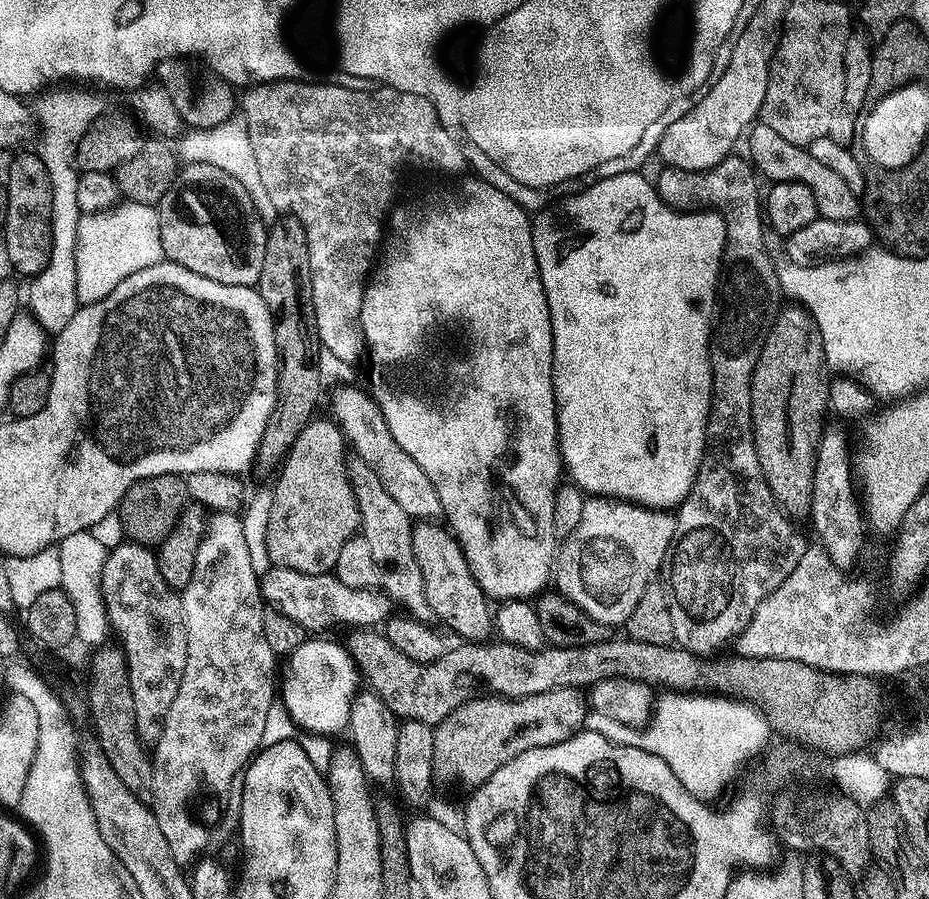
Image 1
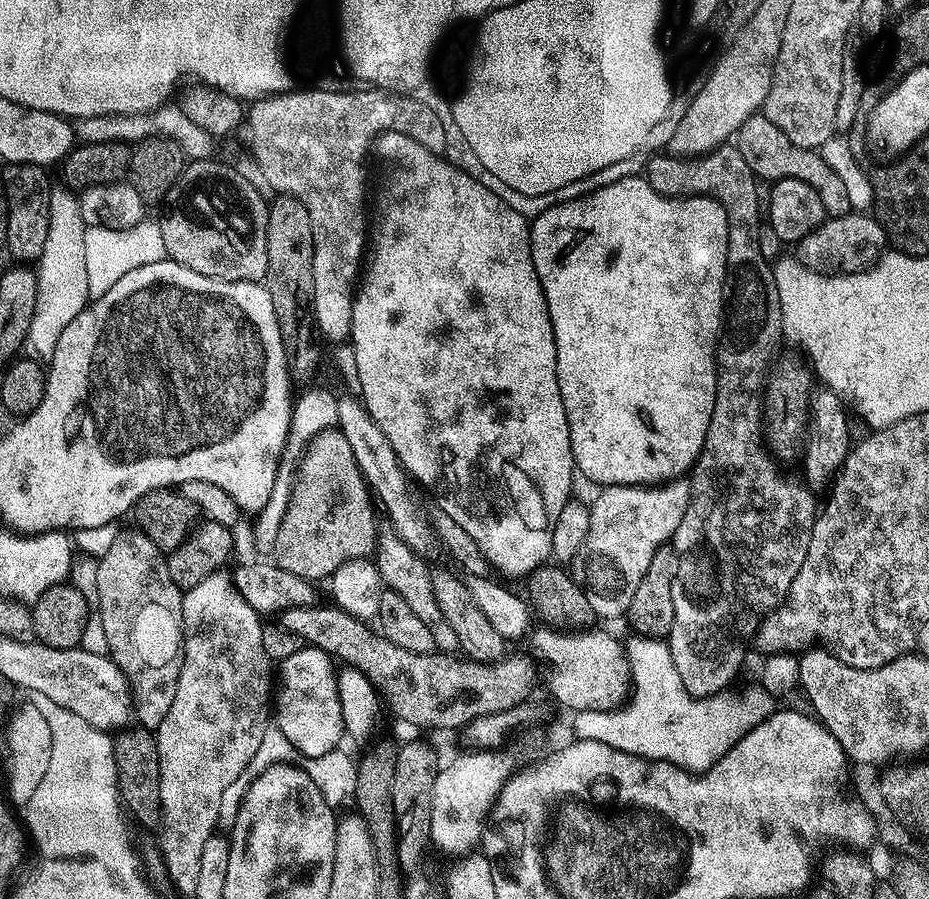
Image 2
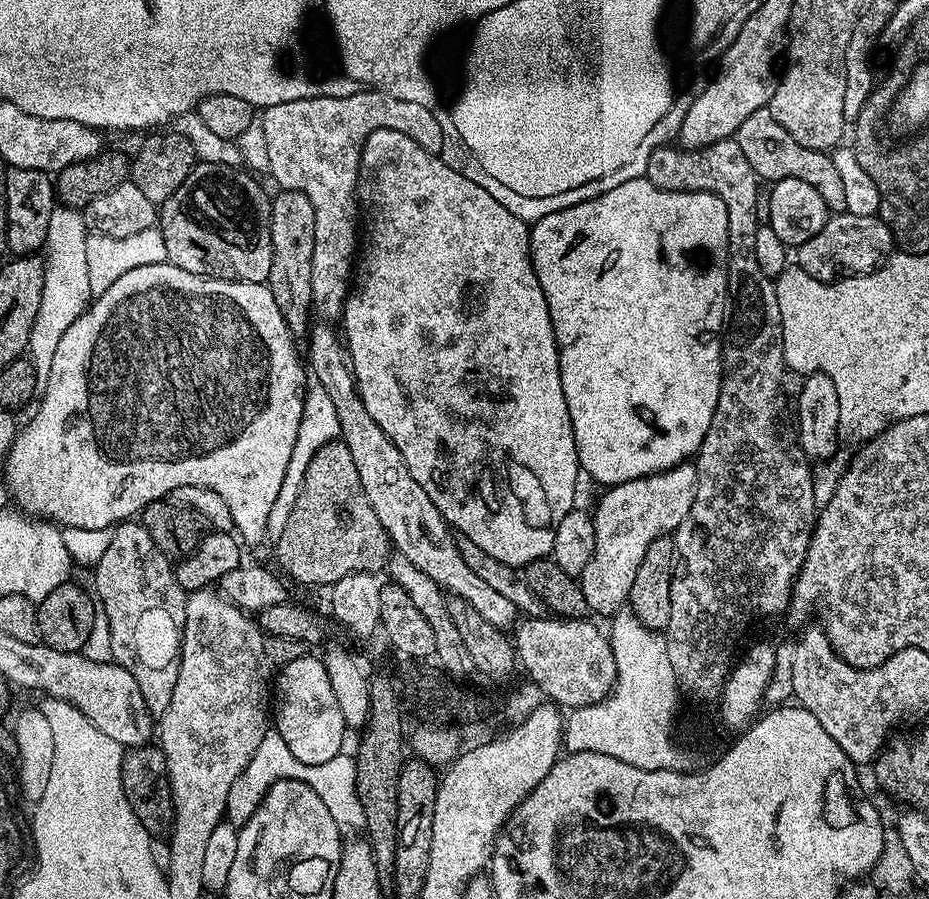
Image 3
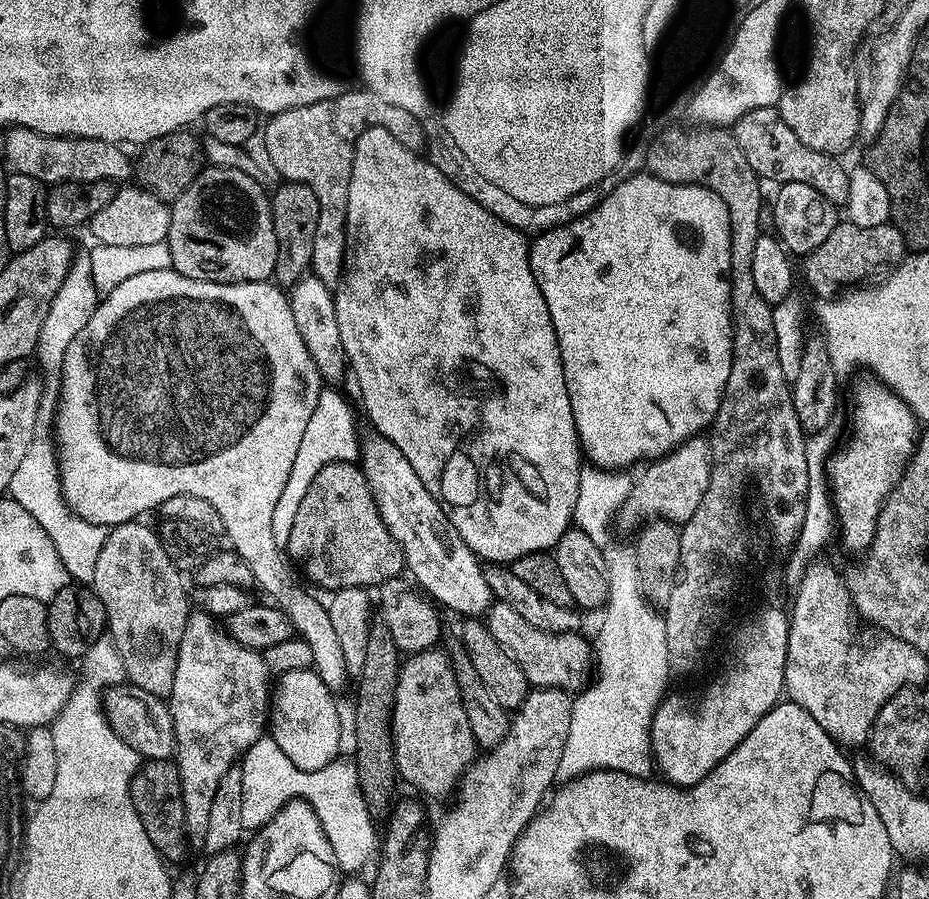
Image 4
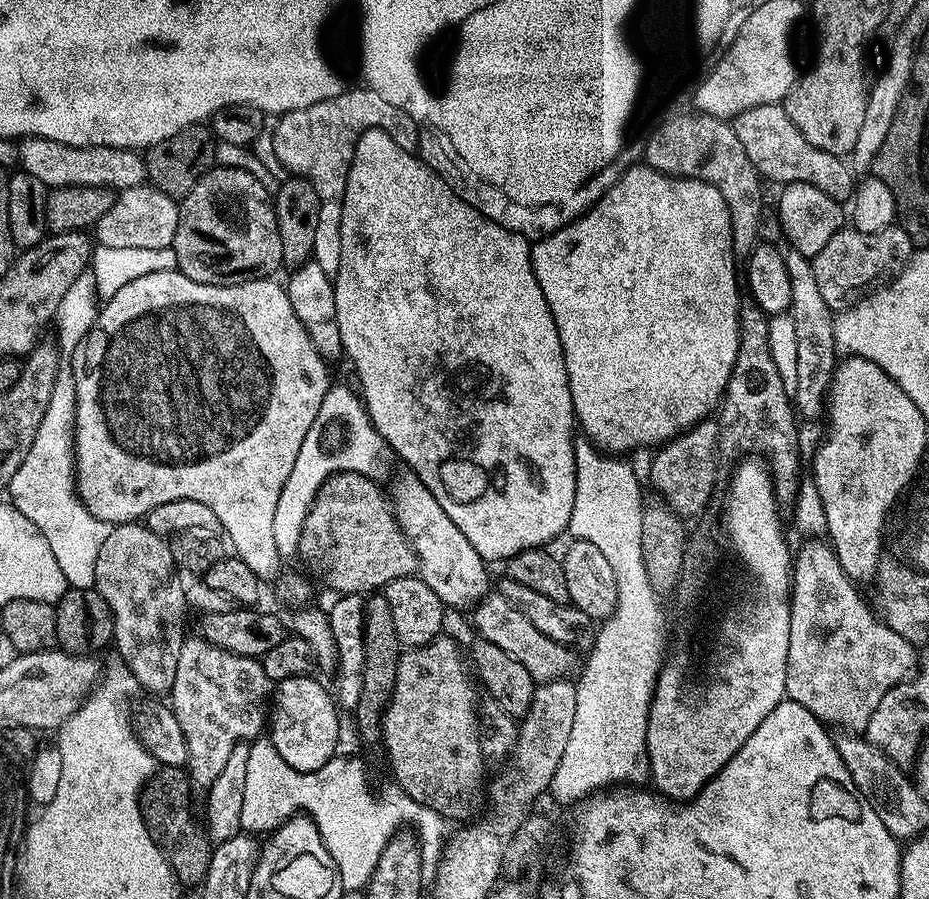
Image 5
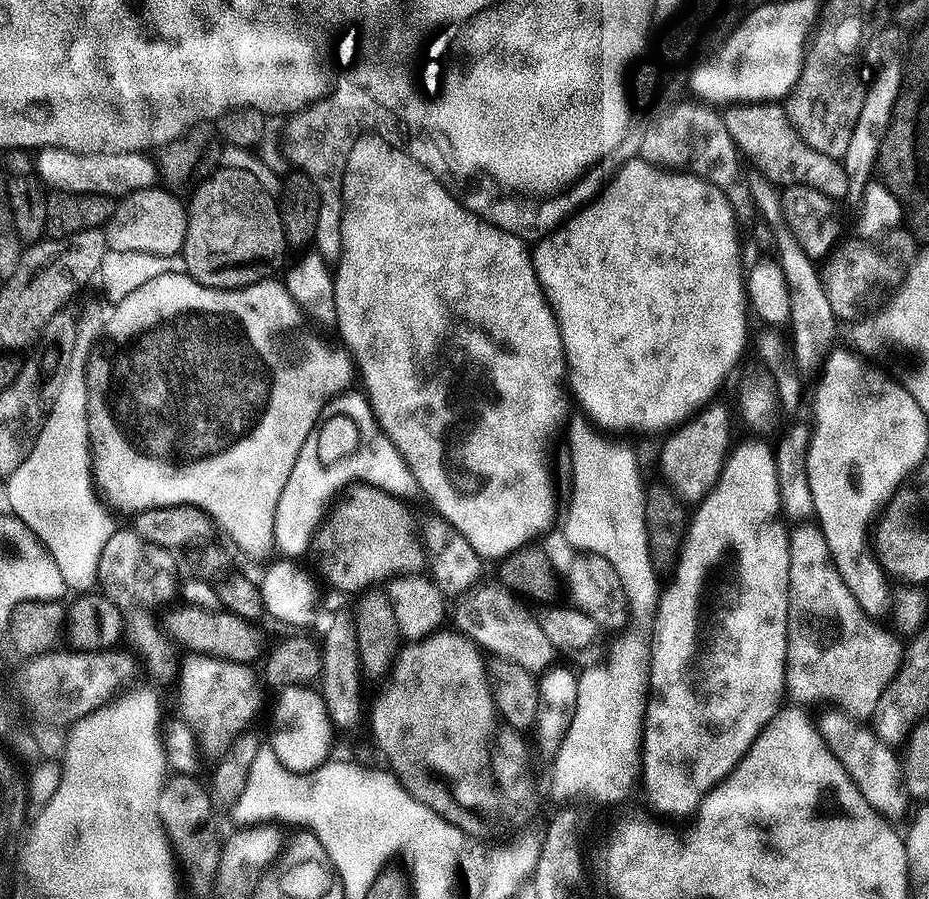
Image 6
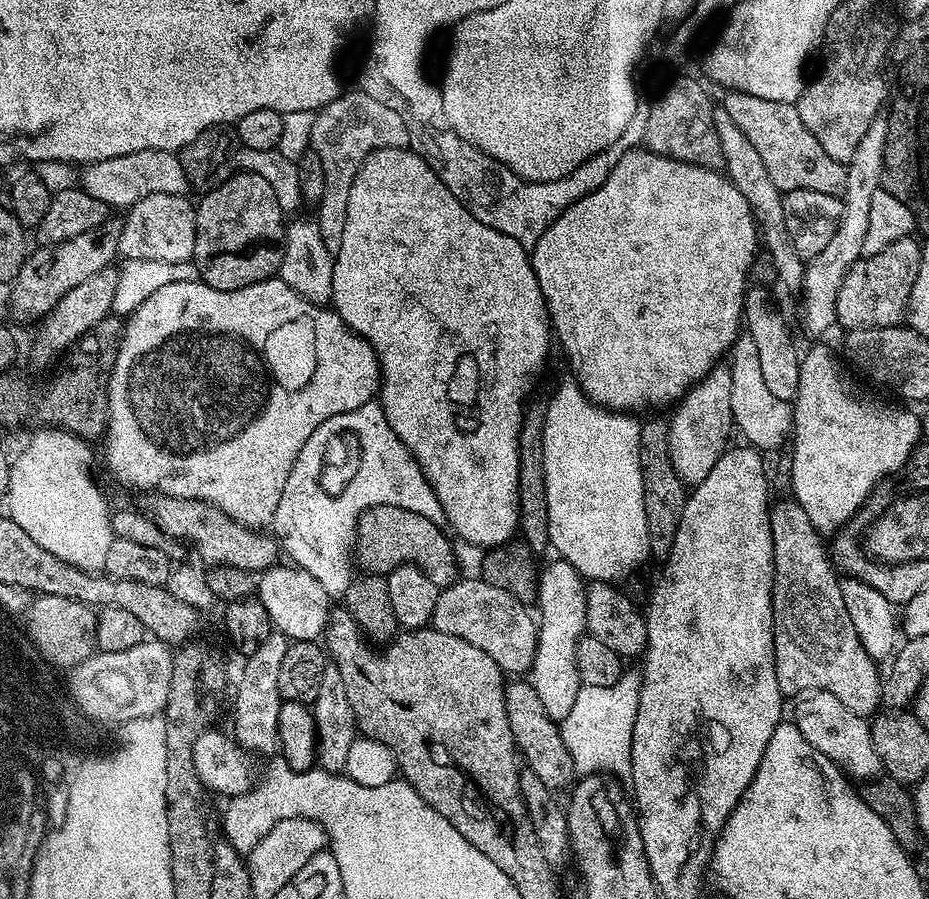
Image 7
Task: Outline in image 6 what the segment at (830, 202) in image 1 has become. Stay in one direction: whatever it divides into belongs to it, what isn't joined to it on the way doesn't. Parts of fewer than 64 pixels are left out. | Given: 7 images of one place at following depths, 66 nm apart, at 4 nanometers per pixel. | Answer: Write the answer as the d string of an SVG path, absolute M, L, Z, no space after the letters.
M737 102L722 112L730 138L743 155L752 159L755 171L777 186L810 186L831 200L843 201L848 195L848 179L843 163L826 154L818 154L792 125L787 111L776 102Z

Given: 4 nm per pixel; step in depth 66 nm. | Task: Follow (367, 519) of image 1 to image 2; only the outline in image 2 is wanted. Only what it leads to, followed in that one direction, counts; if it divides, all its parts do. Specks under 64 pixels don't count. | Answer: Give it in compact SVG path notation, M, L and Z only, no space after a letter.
M391 526L381 527L376 538L376 551L374 553L374 563L378 574L382 578L385 589L399 594L406 603L410 605L410 610L430 629L430 635L434 637L436 651L441 654L456 654L460 652L458 634L442 618L442 610L438 610L438 600L432 593L432 575L430 568L427 568L418 557L412 553L413 545L402 539L400 533Z

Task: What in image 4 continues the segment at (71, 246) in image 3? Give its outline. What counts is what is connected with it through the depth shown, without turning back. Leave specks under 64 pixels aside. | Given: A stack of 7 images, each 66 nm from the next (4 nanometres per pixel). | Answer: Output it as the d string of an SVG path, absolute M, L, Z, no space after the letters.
M77 255L68 267L68 273L58 286L54 298L50 302L50 310L42 322L42 330L38 334L38 342L34 353L34 360L44 360L44 368L48 368L48 381L44 383L42 398L44 402L51 401L54 394L60 390L60 371L64 369L66 350L70 348L70 342L90 322L98 303L98 293L94 286L94 274L90 270L90 262L87 255Z

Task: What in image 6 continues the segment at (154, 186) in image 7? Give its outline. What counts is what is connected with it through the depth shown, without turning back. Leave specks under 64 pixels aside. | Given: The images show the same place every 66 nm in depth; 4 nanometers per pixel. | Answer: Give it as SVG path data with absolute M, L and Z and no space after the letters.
M43 148L35 156L37 156L35 173L41 183L52 190L98 193L103 196L123 198L140 189L153 187L160 176L157 161L143 152L86 155L61 148Z

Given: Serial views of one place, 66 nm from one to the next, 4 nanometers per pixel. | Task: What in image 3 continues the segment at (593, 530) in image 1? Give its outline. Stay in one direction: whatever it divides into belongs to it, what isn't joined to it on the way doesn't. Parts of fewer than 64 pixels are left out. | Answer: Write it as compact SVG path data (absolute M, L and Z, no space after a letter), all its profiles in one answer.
M685 462L669 472L611 485L605 492L608 493L601 498L592 516L592 525L596 527L592 559L578 583L589 609L608 618L629 603L634 578L646 558L650 542L675 533L686 514L690 514L696 493L696 466Z

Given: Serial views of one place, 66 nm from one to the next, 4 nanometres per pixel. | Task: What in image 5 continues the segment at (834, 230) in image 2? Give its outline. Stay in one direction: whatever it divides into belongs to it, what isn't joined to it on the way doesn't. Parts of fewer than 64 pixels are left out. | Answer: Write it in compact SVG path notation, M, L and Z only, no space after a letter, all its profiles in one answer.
M841 226L834 238L830 238L830 242L826 242L826 246L822 246L822 250L818 250L818 254L811 257L814 282L818 282L818 291L829 308L836 310L845 303L844 296L882 279L883 276L899 274L911 260L913 251L913 242L902 227L860 232L851 226Z

